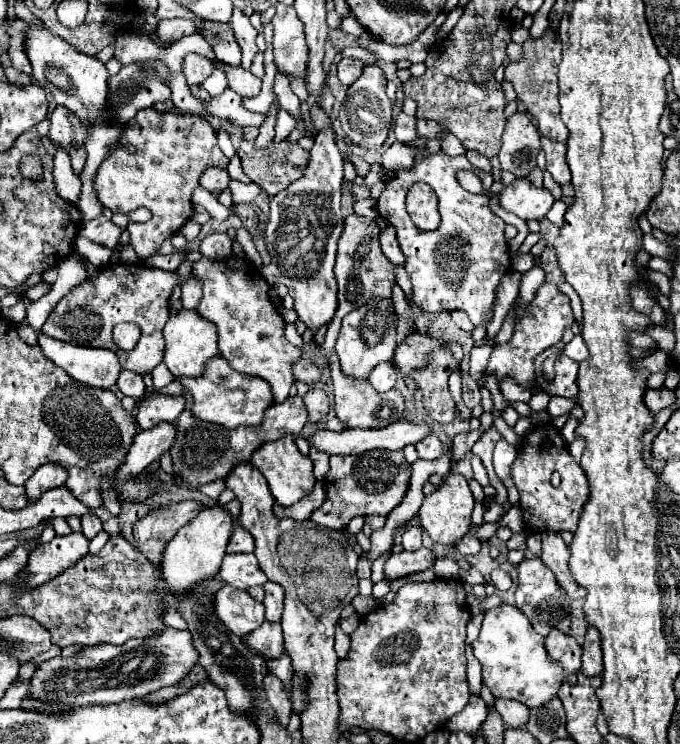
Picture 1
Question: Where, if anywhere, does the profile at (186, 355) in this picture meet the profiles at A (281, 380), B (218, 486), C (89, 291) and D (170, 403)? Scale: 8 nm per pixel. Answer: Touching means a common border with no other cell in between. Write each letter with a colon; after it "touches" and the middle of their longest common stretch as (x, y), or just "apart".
A: touches (214, 324)
B: apart
C: touches (163, 337)
D: apart

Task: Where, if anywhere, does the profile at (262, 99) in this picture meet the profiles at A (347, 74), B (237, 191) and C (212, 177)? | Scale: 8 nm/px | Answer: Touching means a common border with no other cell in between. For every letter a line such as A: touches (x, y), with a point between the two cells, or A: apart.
A: apart
B: apart
C: apart

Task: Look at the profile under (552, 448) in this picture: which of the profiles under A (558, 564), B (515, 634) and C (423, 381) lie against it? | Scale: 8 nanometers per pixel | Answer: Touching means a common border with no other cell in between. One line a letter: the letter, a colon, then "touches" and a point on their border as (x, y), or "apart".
A: touches (550, 530)
B: apart
C: apart

